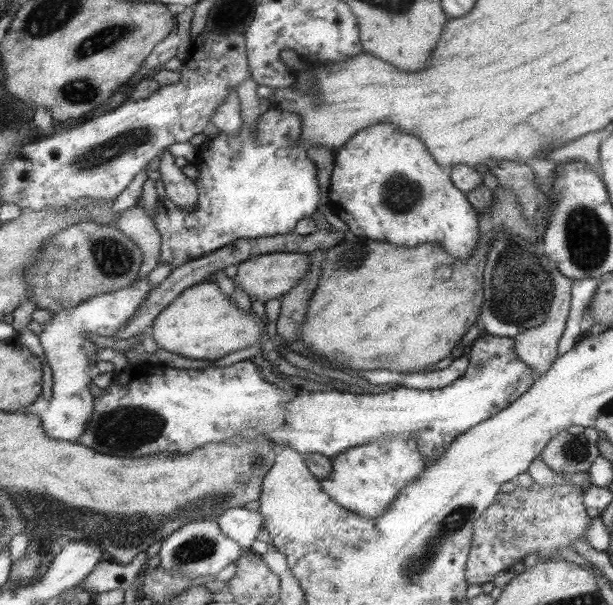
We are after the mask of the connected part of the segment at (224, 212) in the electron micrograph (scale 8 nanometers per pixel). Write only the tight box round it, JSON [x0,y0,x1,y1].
[152,106,321,269]

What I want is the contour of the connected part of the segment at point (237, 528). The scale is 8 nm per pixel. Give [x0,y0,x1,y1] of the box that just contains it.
[216,507,265,551]

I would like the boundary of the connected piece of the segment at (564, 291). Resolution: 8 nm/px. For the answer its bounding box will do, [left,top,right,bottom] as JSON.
[512,267,572,377]

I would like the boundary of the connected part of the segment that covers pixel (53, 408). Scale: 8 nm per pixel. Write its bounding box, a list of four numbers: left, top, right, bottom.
[39,278,153,442]

